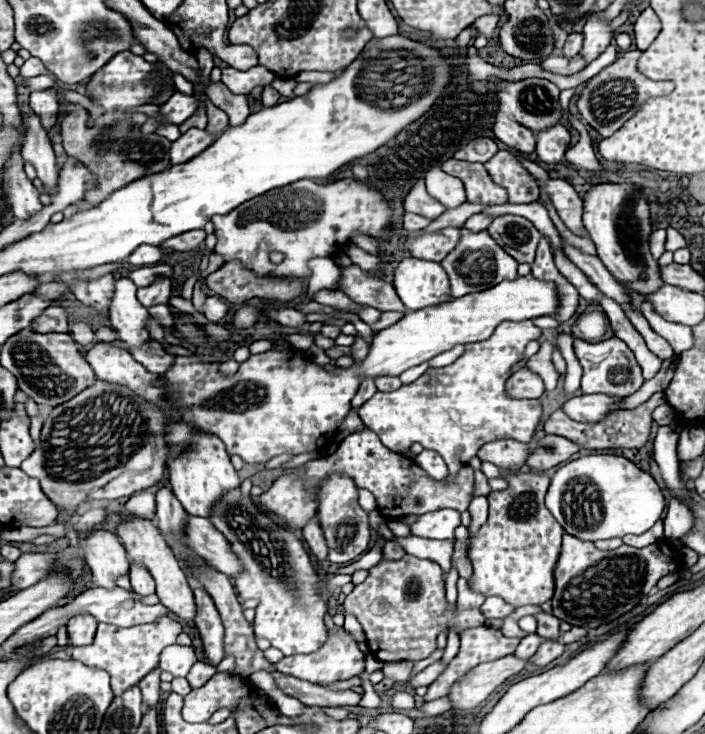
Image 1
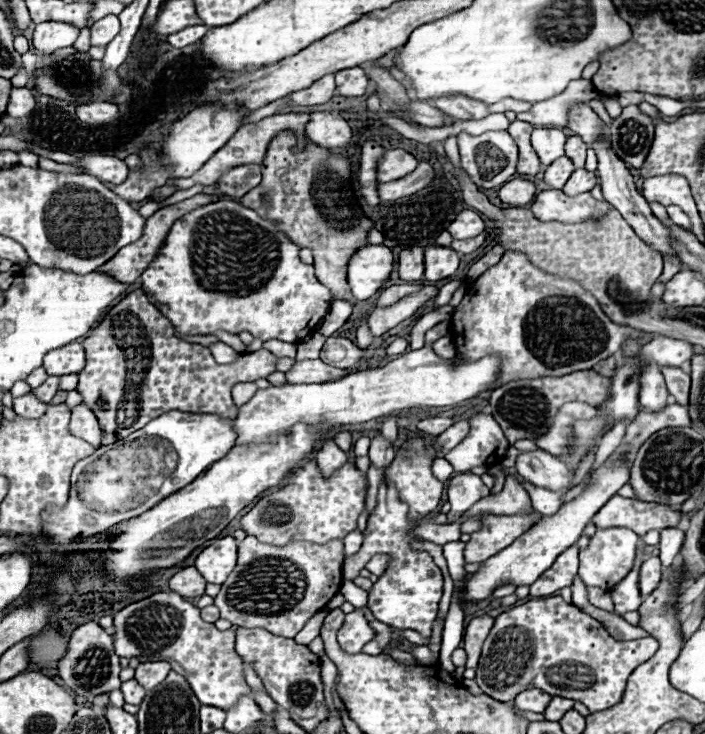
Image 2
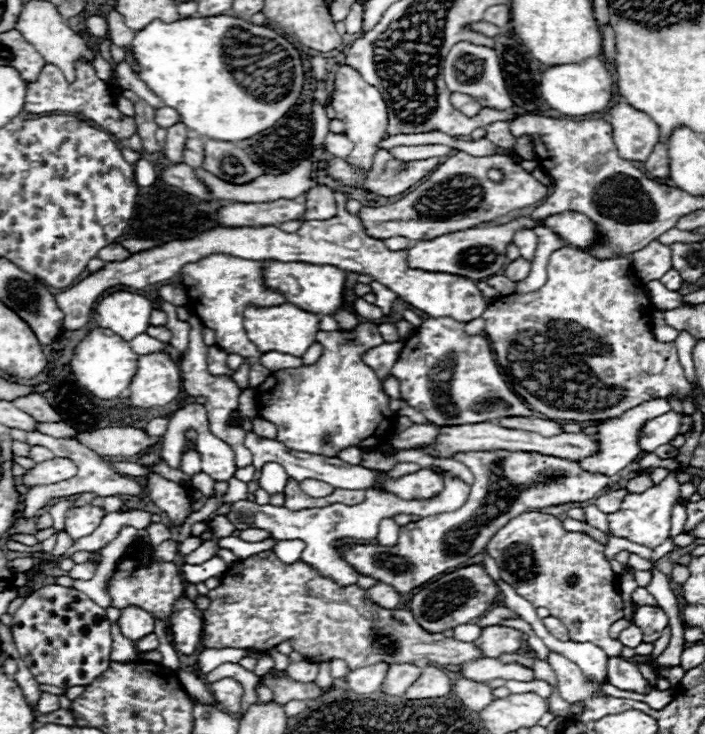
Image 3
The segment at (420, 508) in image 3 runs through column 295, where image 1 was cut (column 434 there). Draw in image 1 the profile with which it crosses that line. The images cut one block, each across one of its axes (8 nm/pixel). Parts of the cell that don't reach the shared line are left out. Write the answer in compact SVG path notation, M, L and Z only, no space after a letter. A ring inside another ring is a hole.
M434 510L418 516L410 526L414 536L430 540L454 540L454 530L460 526L460 514L456 510Z

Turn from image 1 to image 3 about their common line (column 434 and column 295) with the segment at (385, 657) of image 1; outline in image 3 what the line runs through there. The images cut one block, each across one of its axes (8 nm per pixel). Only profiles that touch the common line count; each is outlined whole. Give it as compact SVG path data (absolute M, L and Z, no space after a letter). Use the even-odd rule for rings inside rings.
M272 550L240 560L230 570L224 572L218 588L210 590L210 606L202 612L202 646L204 648L258 648L270 650L282 640L292 638L294 650L302 652L308 660L334 660L344 658L350 670L370 666L374 662L420 662L428 660L440 666L454 666L482 658L482 650L472 642L462 642L456 638L446 638L444 634L430 634L422 630L410 610L382 610L380 606L370 606L364 600L364 590L356 584L340 588L332 580L322 578L316 570L304 562L284 564Z

